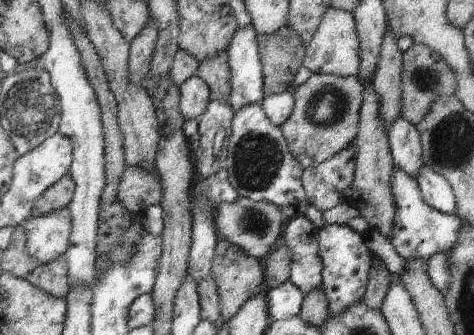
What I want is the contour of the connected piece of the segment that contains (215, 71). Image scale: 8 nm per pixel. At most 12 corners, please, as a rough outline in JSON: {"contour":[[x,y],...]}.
{"contour":[[226,52],[201,61],[196,76],[211,101],[228,104],[232,88]]}

